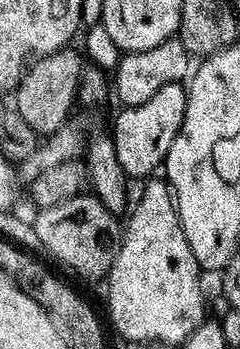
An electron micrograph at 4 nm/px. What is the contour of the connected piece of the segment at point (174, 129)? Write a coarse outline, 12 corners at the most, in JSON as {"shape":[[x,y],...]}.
{"shape":[[181,83],[114,120],[127,177],[163,167],[186,117]]}

